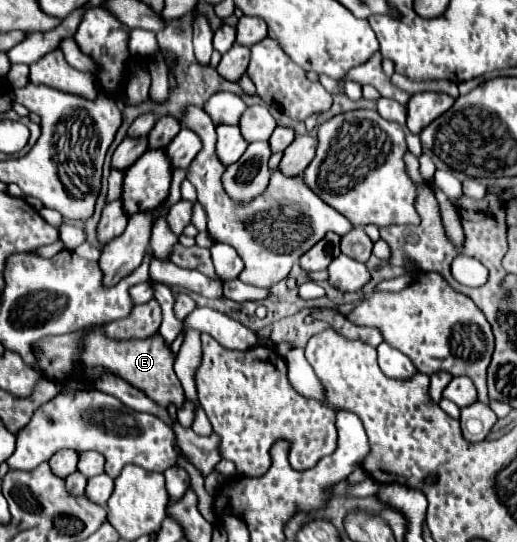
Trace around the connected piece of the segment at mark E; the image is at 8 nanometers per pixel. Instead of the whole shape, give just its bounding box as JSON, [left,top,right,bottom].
[82,327,184,407]

